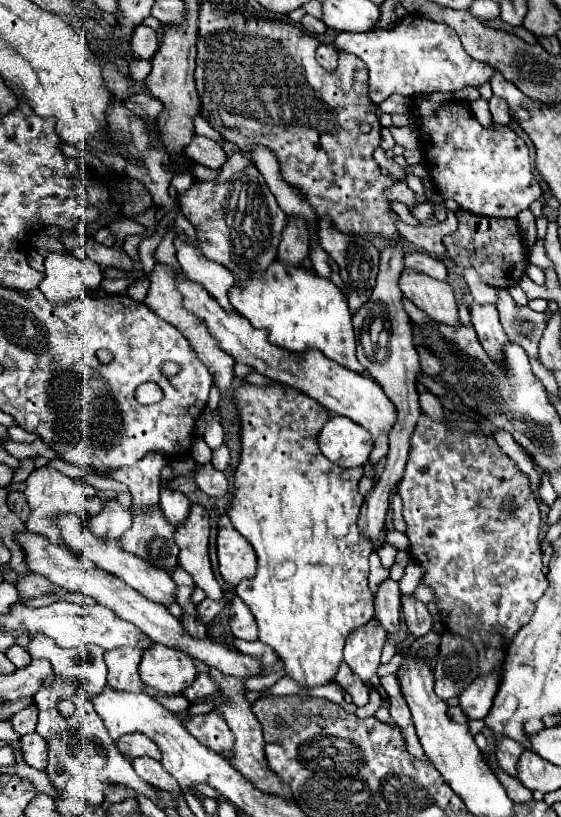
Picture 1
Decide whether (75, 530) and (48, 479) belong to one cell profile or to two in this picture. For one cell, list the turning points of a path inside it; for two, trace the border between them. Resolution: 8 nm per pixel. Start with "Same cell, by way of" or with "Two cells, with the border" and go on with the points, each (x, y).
Two cells, with the border (65, 547), (65, 544), (62, 542), (60, 529), (53, 519), (59, 515), (75, 513), (80, 515), (86, 524)

